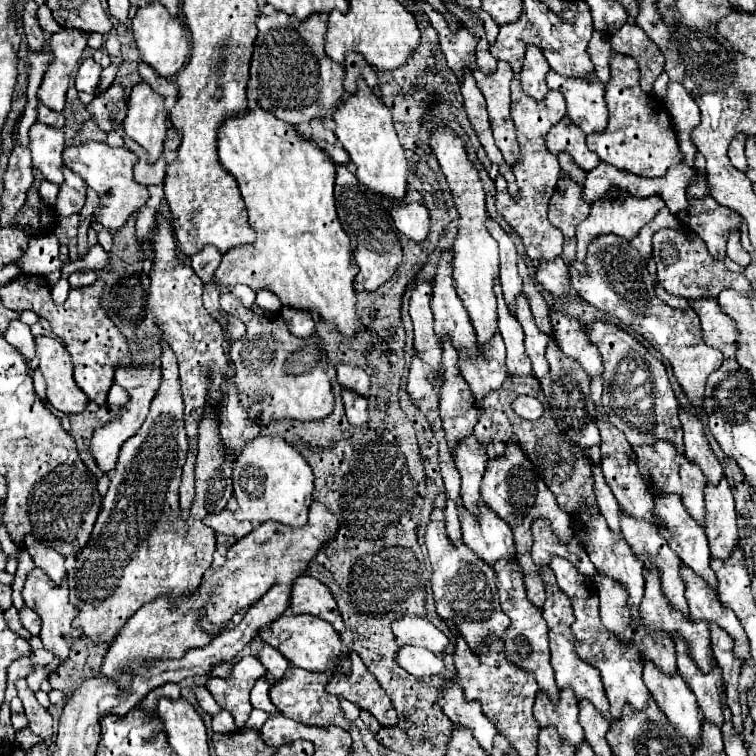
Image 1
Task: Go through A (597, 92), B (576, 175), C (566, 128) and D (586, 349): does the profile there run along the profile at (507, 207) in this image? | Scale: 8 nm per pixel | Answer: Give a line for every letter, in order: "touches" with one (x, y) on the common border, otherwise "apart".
A: touches (561, 97)
B: touches (559, 167)
C: touches (548, 133)
D: apart

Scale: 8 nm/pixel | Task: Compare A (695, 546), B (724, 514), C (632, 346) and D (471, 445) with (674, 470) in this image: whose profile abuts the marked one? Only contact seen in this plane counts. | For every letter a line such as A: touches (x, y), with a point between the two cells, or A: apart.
A: touches (684, 506)
B: touches (704, 505)
C: touches (658, 441)
D: apart

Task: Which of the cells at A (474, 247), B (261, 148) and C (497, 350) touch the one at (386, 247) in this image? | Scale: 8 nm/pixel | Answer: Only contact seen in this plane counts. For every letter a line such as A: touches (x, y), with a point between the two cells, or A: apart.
A: apart
B: touches (343, 228)
C: apart

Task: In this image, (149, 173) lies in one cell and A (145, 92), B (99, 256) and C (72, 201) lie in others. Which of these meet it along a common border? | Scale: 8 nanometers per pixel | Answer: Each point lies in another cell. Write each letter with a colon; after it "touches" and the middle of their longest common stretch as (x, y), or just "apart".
A: touches (141, 146)
B: apart
C: apart

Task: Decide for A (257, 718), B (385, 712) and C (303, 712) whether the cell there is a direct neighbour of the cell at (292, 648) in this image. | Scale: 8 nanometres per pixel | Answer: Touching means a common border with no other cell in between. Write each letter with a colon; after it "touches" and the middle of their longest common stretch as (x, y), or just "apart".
A: apart
B: touches (342, 655)
C: touches (307, 669)

